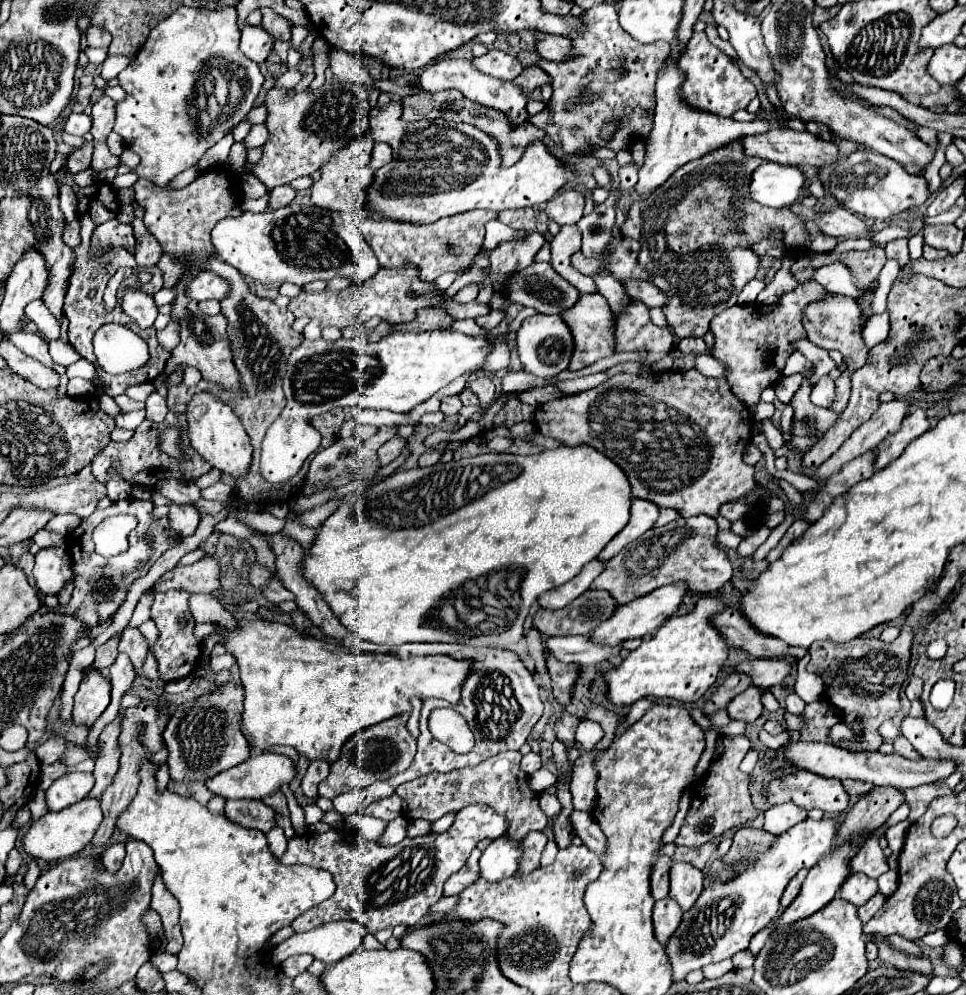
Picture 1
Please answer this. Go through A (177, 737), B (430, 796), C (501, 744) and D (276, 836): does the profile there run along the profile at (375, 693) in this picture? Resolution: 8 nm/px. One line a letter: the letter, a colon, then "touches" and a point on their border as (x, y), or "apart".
A: touches (241, 719)
B: apart
C: touches (431, 654)
D: apart

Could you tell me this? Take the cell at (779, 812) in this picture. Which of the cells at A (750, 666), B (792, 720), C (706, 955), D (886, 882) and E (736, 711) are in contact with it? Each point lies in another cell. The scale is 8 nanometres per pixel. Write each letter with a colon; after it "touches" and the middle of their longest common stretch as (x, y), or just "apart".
A: apart
B: apart
C: touches (792, 826)
D: apart
E: apart

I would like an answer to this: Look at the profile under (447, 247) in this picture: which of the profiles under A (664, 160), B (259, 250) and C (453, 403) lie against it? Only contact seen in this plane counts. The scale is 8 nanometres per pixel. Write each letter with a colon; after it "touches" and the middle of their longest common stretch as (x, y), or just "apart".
A: apart
B: touches (372, 249)
C: apart

